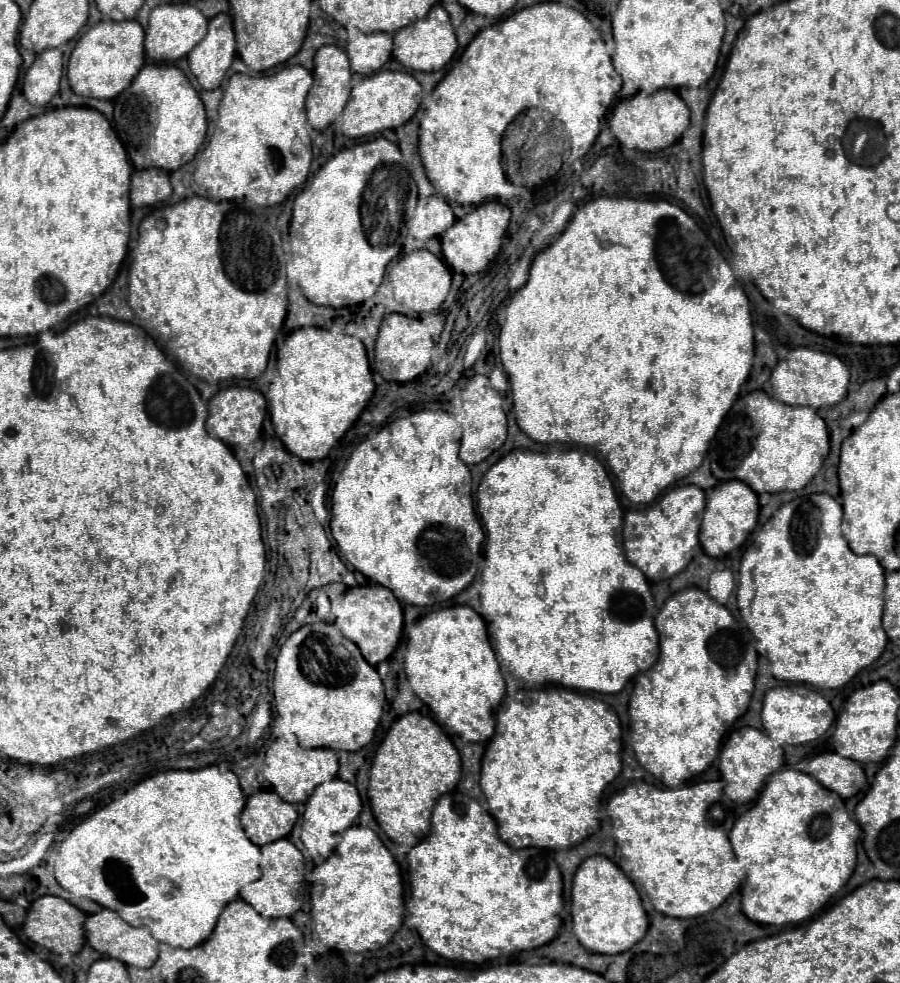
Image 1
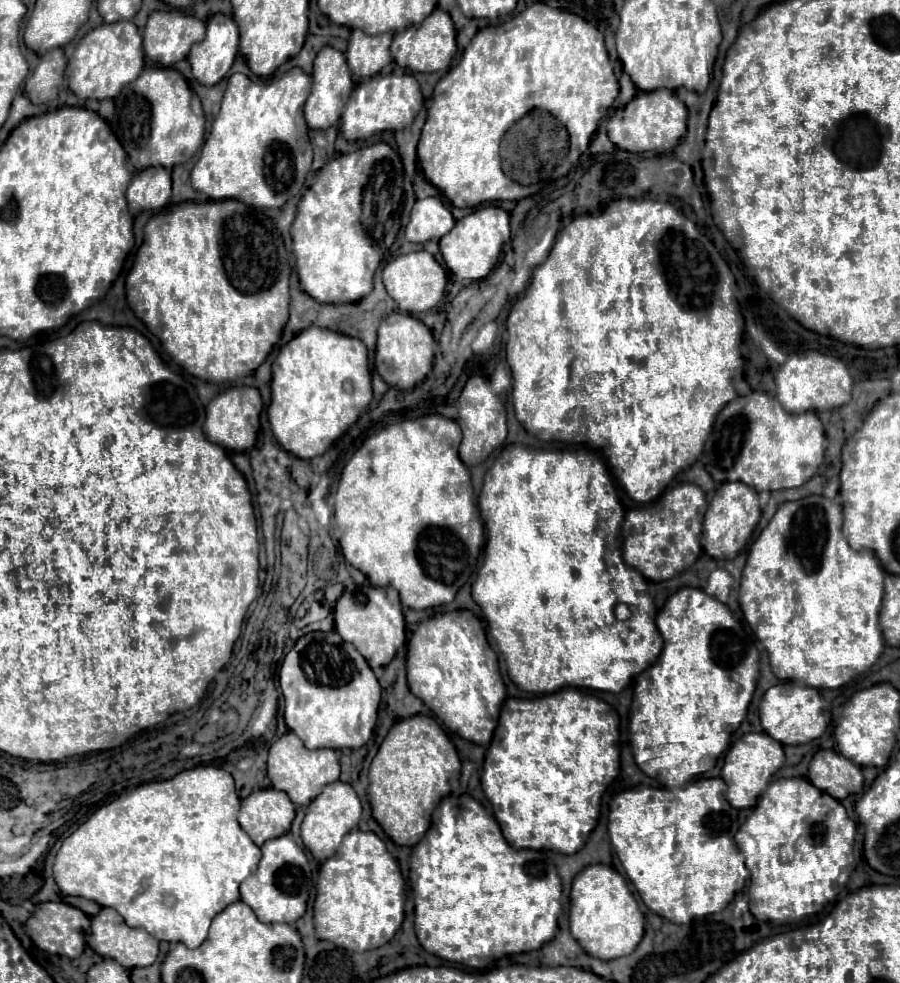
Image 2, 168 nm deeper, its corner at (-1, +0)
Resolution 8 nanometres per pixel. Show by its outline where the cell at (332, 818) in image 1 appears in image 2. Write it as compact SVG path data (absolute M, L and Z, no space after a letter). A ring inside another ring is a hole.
M334 781L330 785L326 785L322 789L322 793L308 805L306 809L306 817L302 821L302 841L304 847L314 855L314 859L318 861L326 861L330 859L338 845L342 843L344 835L350 833L352 829L358 827L360 821L360 813L362 813L362 805L360 799L356 795L356 791L342 781Z

